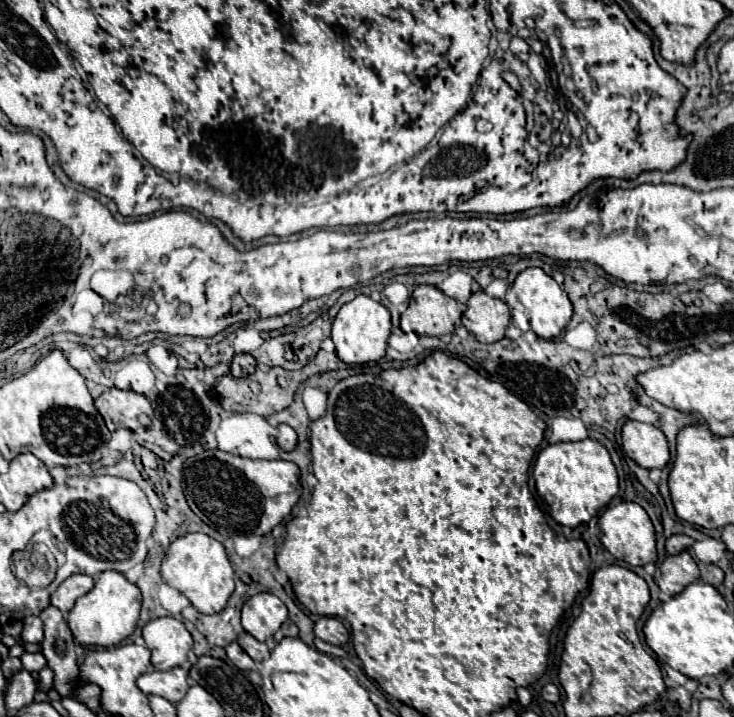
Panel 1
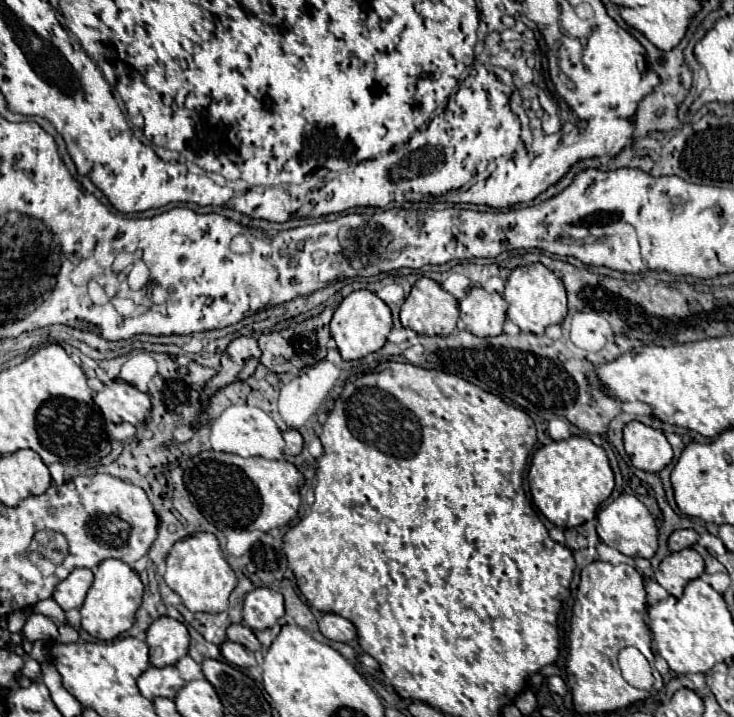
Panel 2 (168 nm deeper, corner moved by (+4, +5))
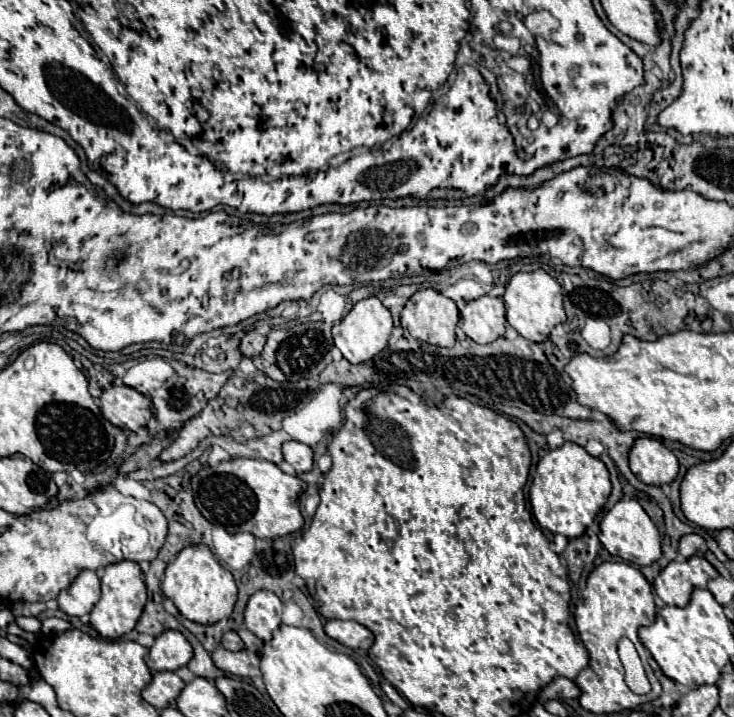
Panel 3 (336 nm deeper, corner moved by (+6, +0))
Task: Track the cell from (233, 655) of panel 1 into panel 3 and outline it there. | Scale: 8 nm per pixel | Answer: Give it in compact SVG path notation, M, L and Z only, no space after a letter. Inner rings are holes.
M217 647L211 653L211 659L215 663L215 667L219 667L223 673L233 675L233 677L245 677L245 679L253 679L259 677L259 657L257 653L243 649L243 651L227 651L225 647Z

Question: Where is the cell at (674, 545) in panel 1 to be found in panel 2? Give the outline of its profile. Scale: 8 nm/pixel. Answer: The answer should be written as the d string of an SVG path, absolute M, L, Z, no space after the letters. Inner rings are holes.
M676 530L669 536L669 548L671 548L671 552L677 552L677 550L691 546L695 540L697 540L697 534L693 530Z

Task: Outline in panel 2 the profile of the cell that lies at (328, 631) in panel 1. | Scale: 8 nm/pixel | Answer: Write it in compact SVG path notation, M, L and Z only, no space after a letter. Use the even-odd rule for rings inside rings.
M323 614L319 618L319 630L325 638L337 642L351 642L357 638L355 626L347 618L341 618L337 614Z

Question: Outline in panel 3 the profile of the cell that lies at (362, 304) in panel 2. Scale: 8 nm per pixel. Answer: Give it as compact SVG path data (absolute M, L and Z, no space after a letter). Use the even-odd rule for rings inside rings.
M367 297L357 301L353 309L347 313L347 317L333 327L333 341L335 341L335 347L343 353L343 357L349 363L363 363L373 359L379 351L387 347L391 329L393 329L393 319L389 309L377 297Z

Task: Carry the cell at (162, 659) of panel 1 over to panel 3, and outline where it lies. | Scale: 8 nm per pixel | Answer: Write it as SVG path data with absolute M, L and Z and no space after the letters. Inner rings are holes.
M163 631L149 649L147 665L151 671L177 671L193 657L189 641L179 631Z

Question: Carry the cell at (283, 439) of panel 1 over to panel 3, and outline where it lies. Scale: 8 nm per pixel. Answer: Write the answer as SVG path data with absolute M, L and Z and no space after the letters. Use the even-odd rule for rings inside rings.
M287 441L283 445L283 457L287 463L291 463L297 471L297 475L307 473L313 469L313 449L305 447L303 443L297 441Z

